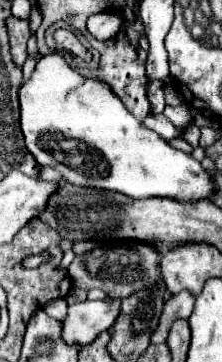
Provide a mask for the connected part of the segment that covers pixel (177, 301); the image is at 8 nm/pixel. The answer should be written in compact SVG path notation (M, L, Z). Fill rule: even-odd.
M181 291L177 295L173 295L165 303L165 309L163 309L163 315L161 315L161 321L159 321L159 327L151 335L151 343L165 343L167 341L169 327L171 327L171 321L175 321L177 317L187 319L191 315L191 311L193 311L193 301L195 301L195 297L189 291Z

